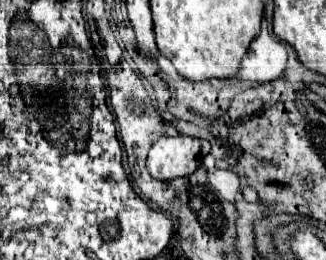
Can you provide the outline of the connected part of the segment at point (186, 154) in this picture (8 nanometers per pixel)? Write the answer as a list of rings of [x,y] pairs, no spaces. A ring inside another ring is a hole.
[[[162,136],[148,152],[146,168],[156,180],[174,180],[182,176],[190,176],[202,162],[202,158],[210,152],[210,144],[206,140],[198,140],[192,136]]]

